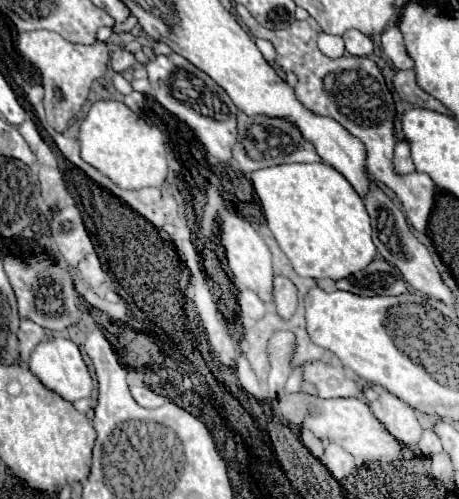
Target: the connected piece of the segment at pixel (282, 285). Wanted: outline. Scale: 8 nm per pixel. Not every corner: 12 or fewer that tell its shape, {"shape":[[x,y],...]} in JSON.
{"shape":[[275,276],[275,312],[289,320],[297,308],[297,288]]}

